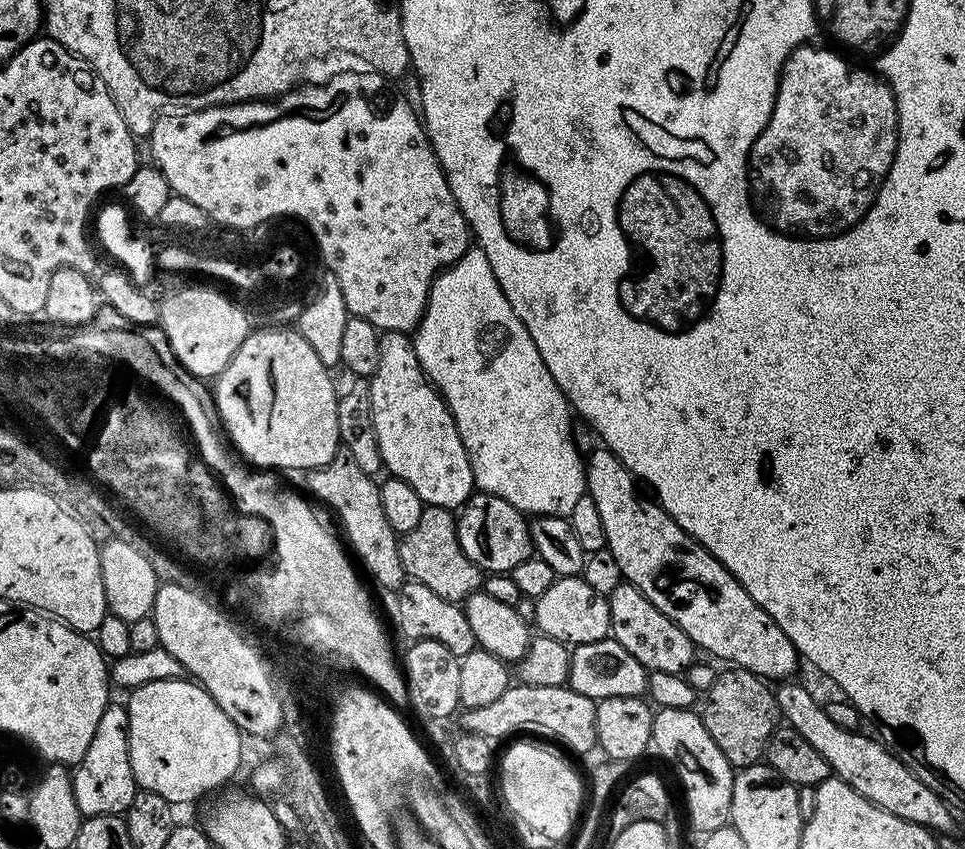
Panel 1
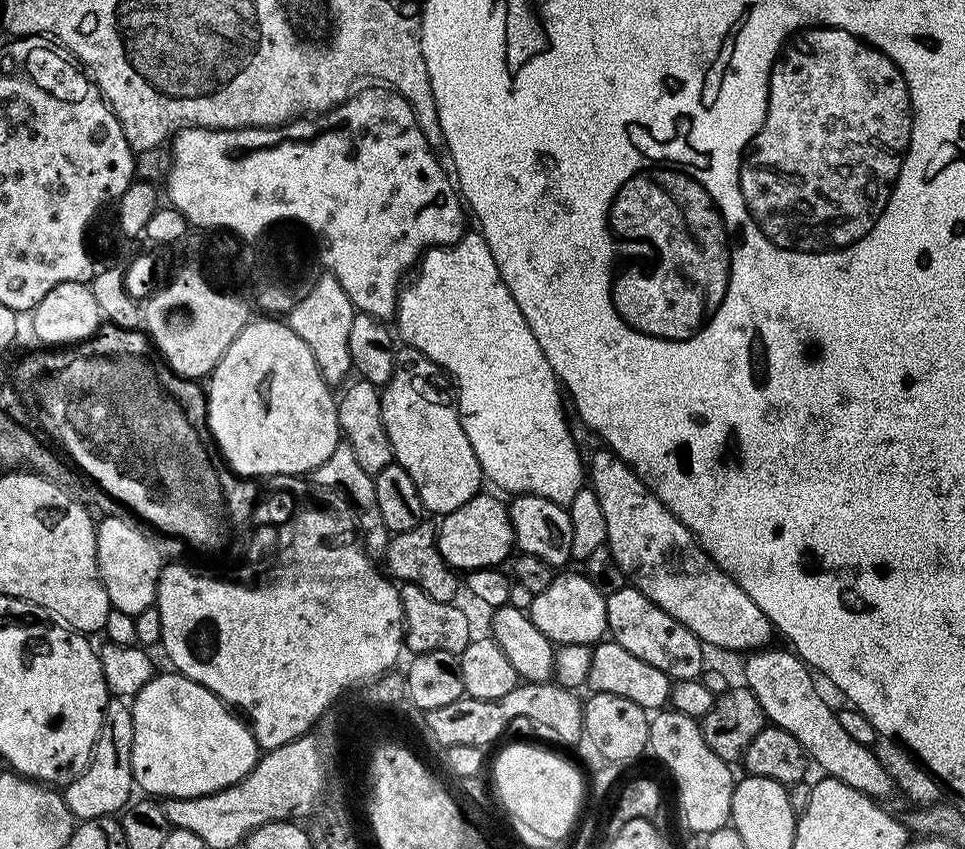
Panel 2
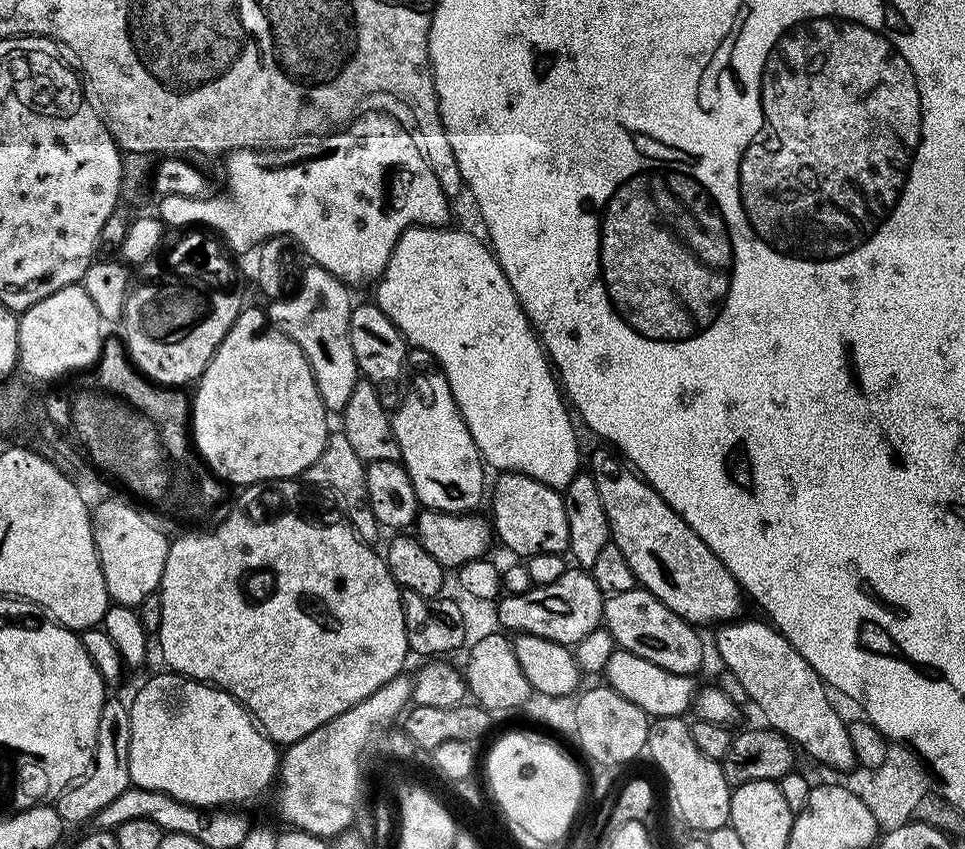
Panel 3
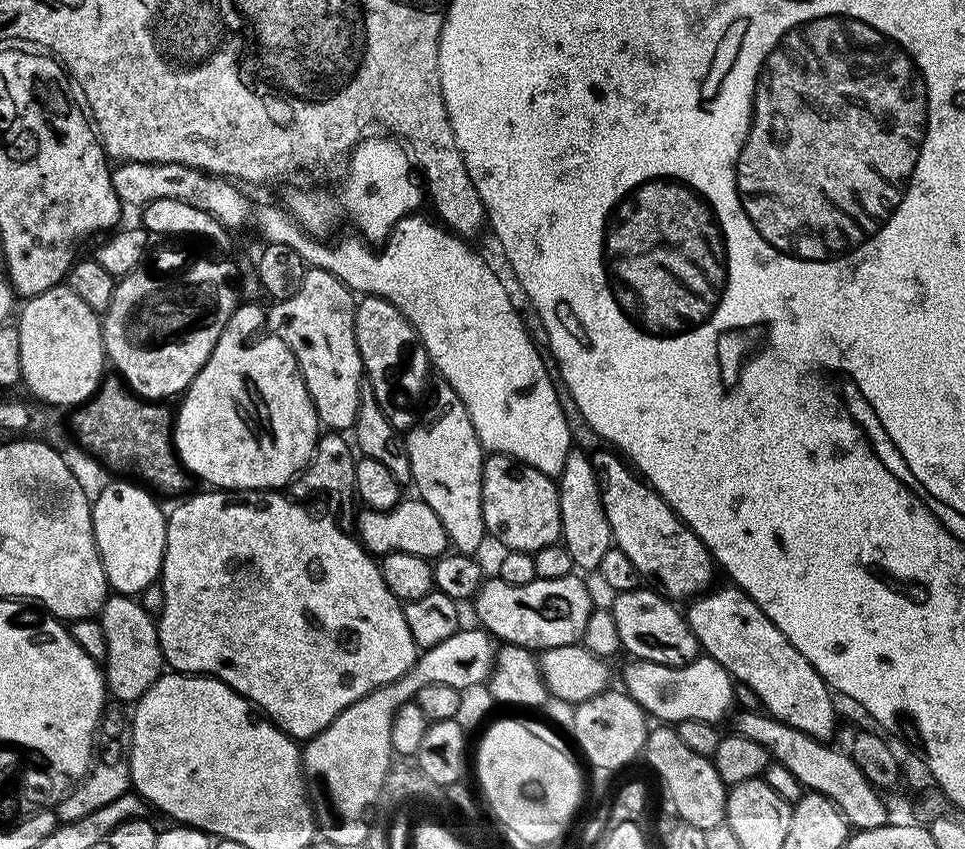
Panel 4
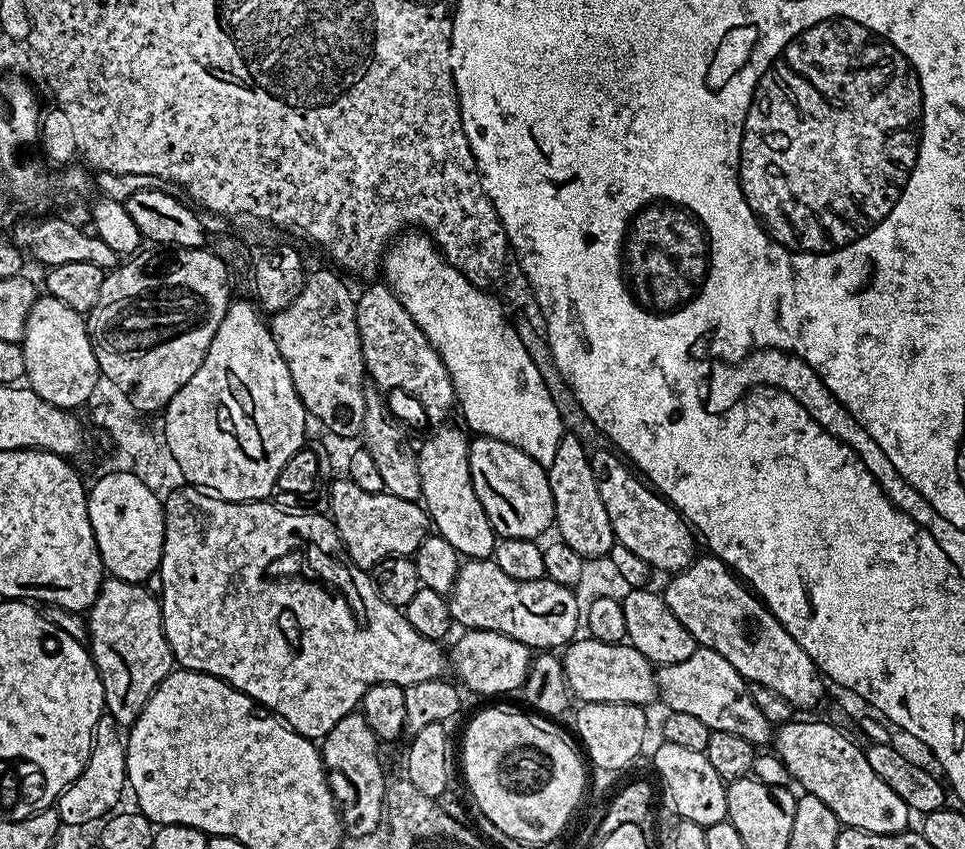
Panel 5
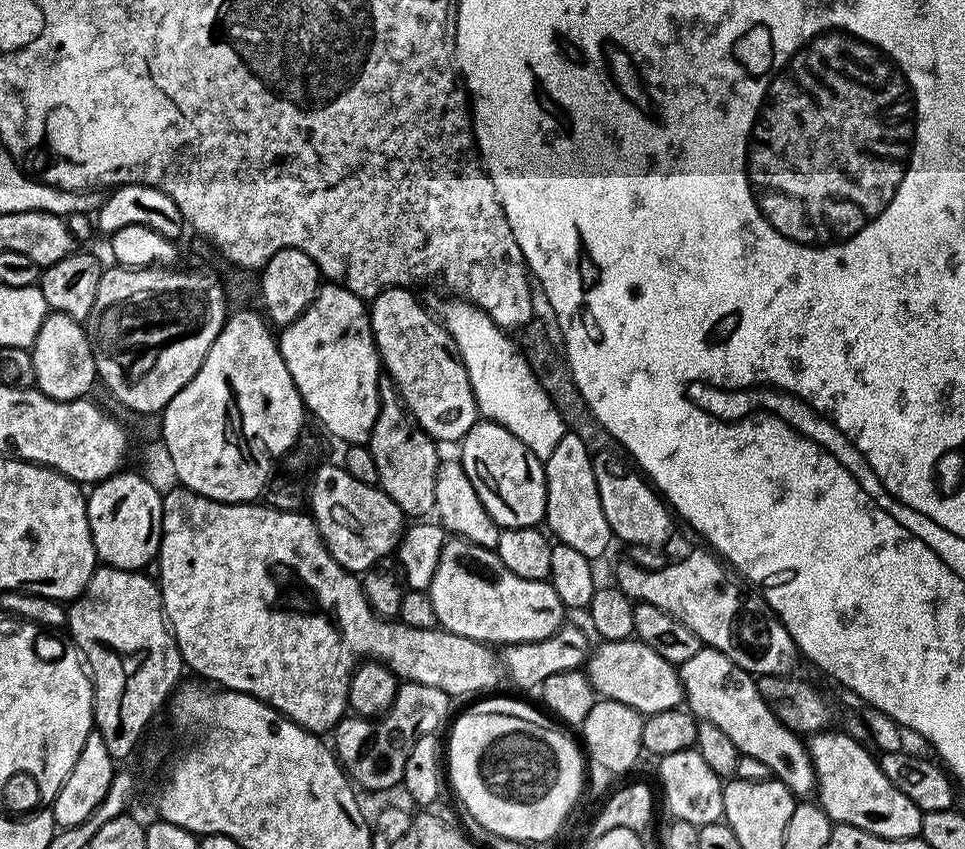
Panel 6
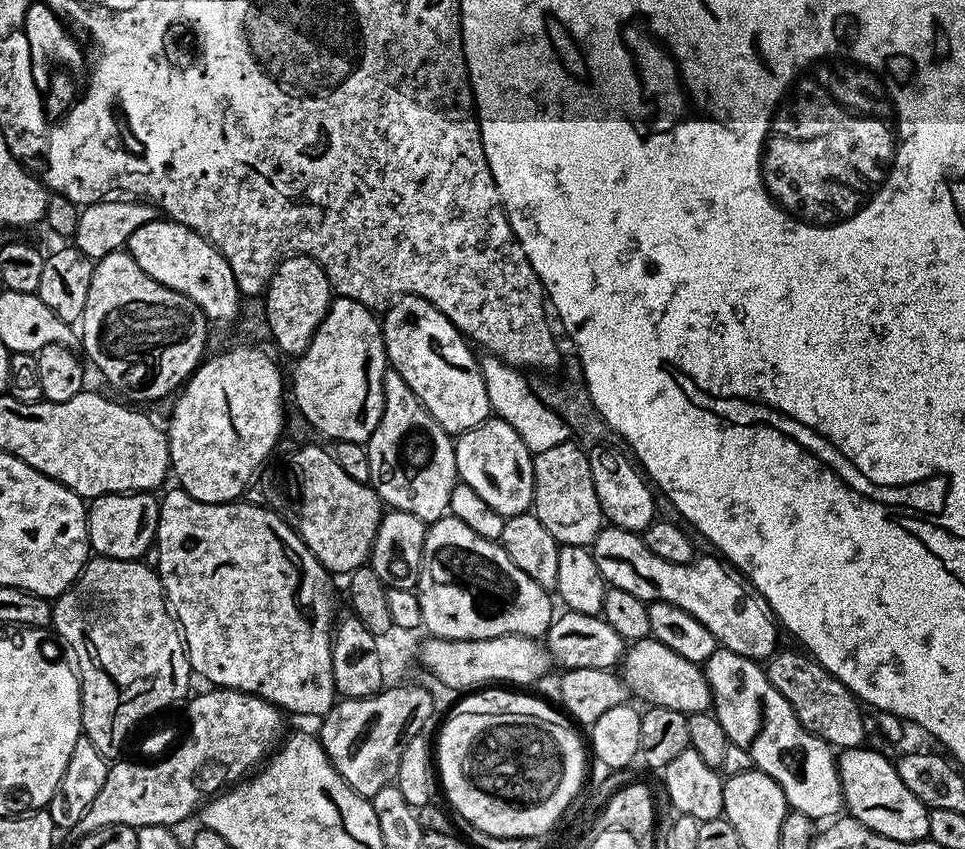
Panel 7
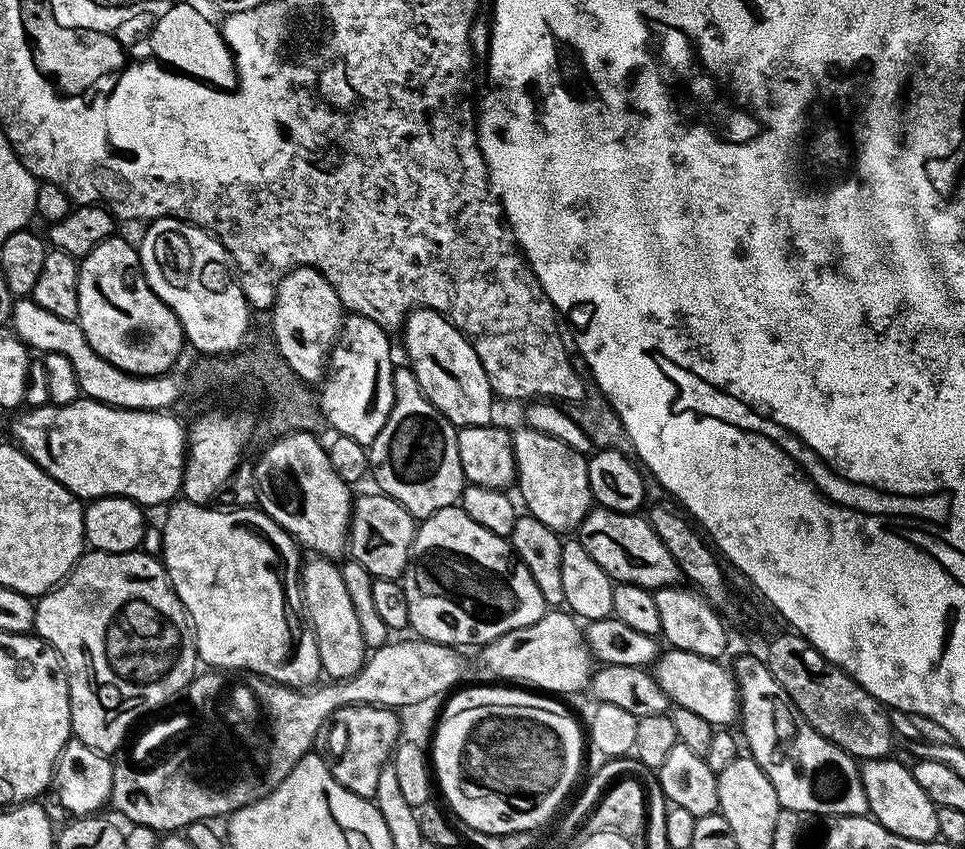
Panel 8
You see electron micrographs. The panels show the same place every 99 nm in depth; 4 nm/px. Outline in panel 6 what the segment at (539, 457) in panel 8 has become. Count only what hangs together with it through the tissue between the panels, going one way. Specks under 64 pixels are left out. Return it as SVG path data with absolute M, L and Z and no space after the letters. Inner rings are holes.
M565 431L562 442L558 442L558 446L554 446L554 454L550 454L550 458L543 461L546 474L546 514L544 520L546 525L548 524L547 531L559 543L571 546L573 550L578 550L578 554L586 554L588 560L596 562L599 561L599 556L607 550L608 543L613 543L614 537L606 522L606 514L602 514L602 502L598 498L598 482L594 478L592 457L593 453L588 451L586 442L582 442L582 438L578 438L578 434Z

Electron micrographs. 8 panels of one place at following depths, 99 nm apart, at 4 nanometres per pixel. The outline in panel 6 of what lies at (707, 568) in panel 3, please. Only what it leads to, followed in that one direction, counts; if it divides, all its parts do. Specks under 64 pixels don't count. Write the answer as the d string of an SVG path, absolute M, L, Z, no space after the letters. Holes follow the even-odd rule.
M612 450L595 453L592 465L594 478L598 482L598 498L602 502L602 514L606 514L606 522L613 537L617 541L625 540L625 545L628 546L641 544L658 548L667 545L668 535L672 532L673 517L665 501L654 491L653 485L639 471L631 472Z

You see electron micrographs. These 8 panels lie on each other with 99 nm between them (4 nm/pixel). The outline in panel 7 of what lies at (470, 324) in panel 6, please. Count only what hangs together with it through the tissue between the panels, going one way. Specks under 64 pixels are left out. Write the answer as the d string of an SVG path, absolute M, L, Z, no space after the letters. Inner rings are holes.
M488 362L483 365L484 381L486 382L486 394L491 411L497 417L505 420L521 435L522 441L531 452L538 453L542 450L550 450L554 446L562 446L569 443L570 433L566 422L550 410L536 396L535 387L530 383L523 371L517 370L503 362Z

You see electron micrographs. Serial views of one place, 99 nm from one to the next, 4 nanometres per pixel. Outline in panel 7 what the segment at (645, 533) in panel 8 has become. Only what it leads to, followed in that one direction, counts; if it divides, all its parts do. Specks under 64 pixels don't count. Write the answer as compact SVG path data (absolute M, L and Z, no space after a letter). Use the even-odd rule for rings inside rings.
M615 526L601 528L590 546L590 551L594 562L598 562L598 570L602 570L605 585L626 590L629 594L634 594L634 598L642 598L646 602L661 600L678 606L678 610L686 610L686 614L698 618L698 622L702 622L702 626L706 626L706 630L714 634L719 647L729 648L734 650L734 654L742 654L757 662L767 661L768 657L777 651L777 621L770 615L763 599L745 583L740 573L729 567L723 559L712 555L713 557L704 556L701 560L700 557L693 559L690 564L666 562L666 558L658 558L658 554L647 549L641 533Z

